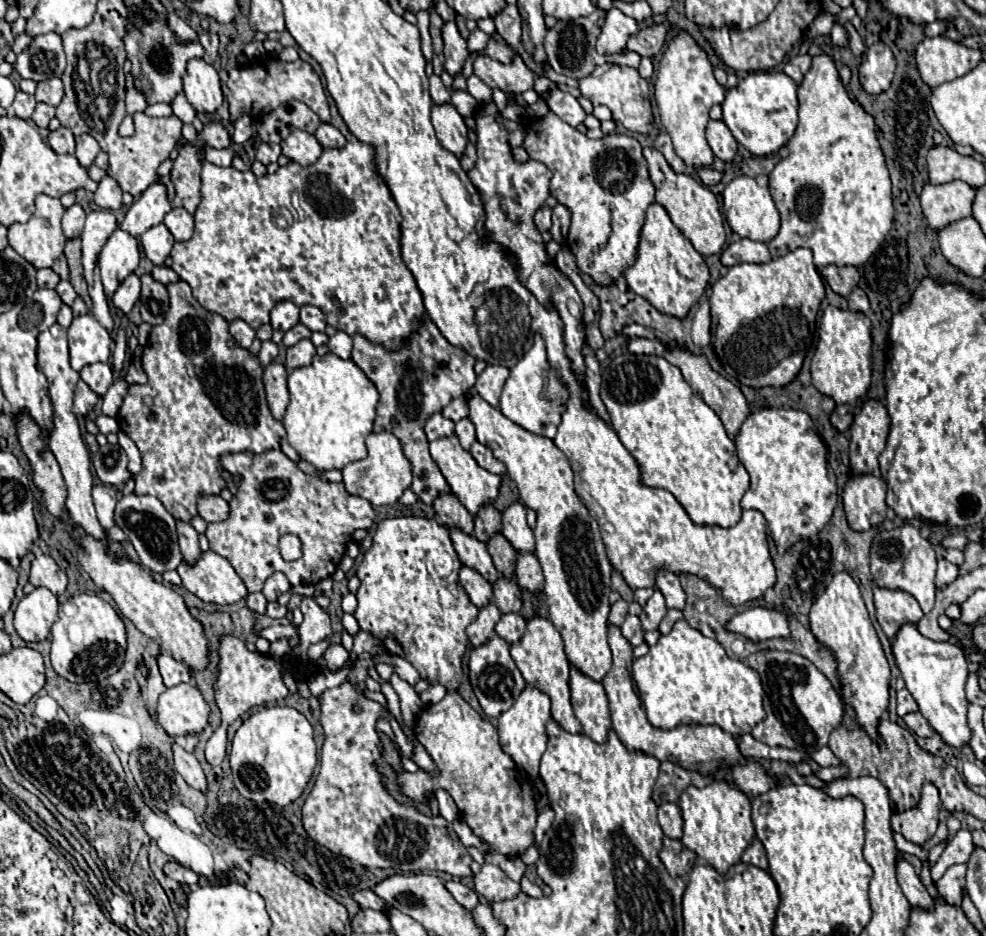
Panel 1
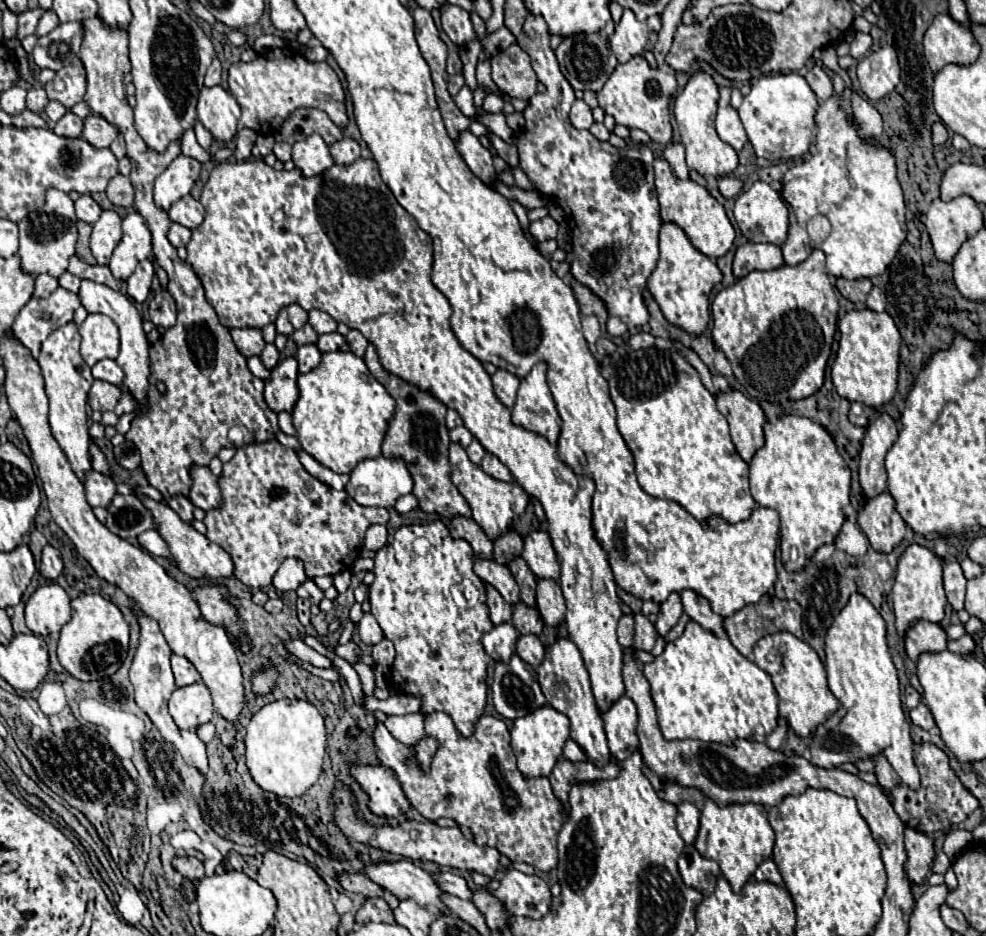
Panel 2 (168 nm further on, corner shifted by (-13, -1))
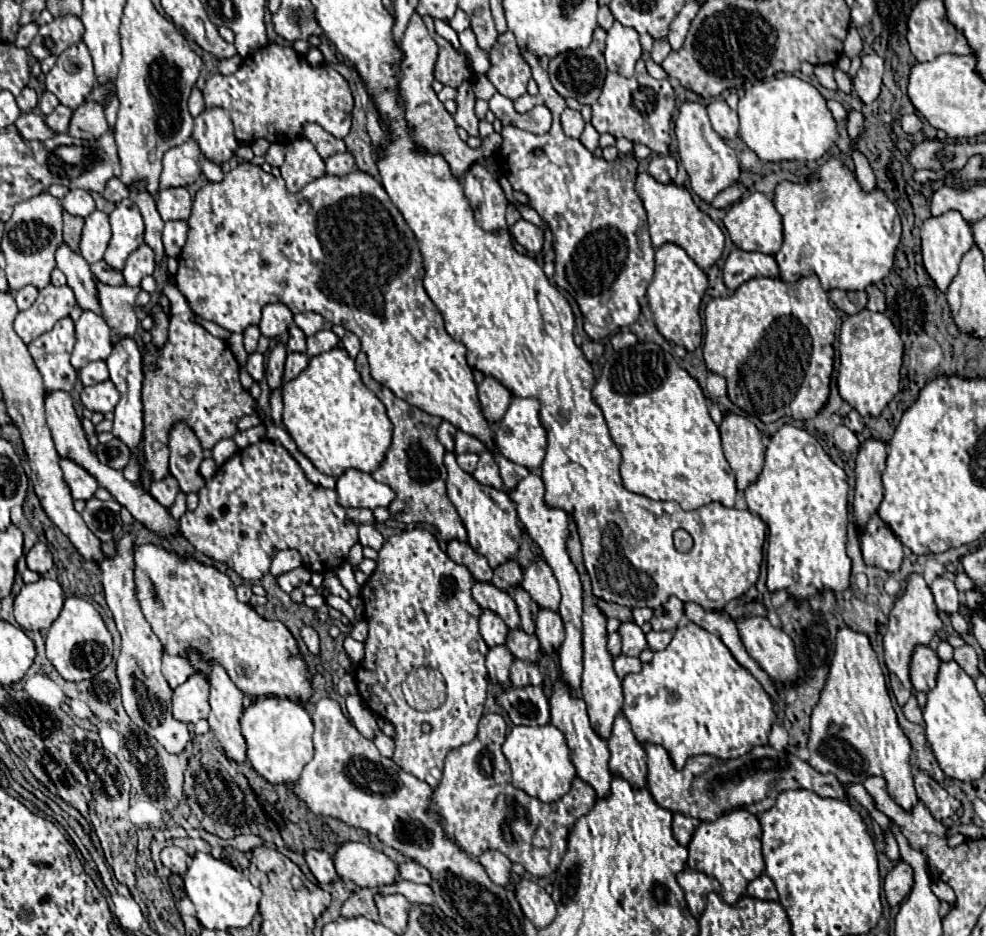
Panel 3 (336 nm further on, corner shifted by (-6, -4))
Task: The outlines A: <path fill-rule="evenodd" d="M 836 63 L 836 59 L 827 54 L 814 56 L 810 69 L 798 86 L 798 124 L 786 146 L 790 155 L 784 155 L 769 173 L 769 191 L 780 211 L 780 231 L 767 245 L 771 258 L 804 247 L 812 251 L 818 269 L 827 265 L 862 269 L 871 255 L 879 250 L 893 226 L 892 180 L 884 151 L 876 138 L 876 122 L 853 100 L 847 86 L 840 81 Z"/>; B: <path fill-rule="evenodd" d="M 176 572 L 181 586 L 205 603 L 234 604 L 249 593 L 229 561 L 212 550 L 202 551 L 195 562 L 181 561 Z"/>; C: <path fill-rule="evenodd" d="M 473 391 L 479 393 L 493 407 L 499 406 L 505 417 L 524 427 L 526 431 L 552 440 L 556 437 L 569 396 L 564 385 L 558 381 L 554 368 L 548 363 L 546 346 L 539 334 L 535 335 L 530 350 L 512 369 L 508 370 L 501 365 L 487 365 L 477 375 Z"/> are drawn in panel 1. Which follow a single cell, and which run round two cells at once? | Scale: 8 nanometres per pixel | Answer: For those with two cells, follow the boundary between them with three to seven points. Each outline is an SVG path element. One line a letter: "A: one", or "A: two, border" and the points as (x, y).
A: one
B: one
C: two, border (509, 370), (498, 399), (499, 405)

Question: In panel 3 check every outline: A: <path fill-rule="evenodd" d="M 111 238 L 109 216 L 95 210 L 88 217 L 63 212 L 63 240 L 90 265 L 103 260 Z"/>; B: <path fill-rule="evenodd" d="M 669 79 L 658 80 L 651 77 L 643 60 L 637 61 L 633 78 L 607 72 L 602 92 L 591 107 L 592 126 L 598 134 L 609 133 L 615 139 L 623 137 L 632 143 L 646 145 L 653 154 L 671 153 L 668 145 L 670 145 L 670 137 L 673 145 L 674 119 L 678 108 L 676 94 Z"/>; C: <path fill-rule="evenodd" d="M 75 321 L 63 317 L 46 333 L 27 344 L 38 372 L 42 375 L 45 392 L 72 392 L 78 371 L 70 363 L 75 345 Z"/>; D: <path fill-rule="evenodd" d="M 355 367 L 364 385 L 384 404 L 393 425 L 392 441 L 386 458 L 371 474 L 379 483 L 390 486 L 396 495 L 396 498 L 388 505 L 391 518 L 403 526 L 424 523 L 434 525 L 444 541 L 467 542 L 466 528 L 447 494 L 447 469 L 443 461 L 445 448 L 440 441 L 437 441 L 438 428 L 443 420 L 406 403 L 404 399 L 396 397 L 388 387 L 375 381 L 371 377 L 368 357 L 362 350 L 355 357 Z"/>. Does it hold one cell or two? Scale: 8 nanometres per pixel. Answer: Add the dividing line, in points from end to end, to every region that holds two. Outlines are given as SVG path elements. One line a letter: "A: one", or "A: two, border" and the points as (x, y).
A: two, border (85, 218), (78, 244), (79, 251)
B: one
C: one
D: one

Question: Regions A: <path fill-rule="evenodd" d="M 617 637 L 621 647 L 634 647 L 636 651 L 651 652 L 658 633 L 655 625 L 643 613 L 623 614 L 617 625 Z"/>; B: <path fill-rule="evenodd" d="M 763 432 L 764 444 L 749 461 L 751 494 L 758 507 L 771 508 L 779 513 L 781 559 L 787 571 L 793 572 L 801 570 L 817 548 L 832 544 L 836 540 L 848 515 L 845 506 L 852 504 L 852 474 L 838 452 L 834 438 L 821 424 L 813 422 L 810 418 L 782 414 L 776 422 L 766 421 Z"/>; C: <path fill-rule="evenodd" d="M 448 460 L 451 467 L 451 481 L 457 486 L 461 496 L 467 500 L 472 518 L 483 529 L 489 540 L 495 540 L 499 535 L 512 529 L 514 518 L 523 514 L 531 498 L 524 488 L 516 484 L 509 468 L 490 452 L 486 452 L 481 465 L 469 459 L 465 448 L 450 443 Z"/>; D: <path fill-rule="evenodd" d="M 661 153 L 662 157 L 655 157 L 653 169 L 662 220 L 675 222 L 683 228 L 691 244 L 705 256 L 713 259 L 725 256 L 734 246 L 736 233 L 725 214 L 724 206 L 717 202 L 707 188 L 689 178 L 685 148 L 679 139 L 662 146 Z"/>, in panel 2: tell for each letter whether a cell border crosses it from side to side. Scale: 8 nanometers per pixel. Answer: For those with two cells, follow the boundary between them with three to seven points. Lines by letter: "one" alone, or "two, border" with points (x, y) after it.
A: two, border (634, 614), (633, 630), (632, 646)
B: one
C: two, border (481, 465), (487, 473), (495, 478), (503, 481), (513, 481)
D: two, border (662, 156), (669, 164), (670, 169), (680, 179), (689, 178)

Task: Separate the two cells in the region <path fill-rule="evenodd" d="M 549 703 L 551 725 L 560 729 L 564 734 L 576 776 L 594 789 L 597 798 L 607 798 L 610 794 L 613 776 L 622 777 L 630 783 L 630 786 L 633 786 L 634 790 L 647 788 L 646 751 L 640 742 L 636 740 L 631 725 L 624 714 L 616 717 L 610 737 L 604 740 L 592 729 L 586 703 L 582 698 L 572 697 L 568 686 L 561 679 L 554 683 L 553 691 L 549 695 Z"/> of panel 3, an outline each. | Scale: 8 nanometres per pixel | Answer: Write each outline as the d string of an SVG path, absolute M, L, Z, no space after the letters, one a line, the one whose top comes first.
M561 679L554 683L553 691L549 695L549 703L551 725L560 729L564 734L576 776L594 789L597 798L607 798L610 794L611 783L613 783L613 774L609 766L610 750L608 749L607 740L602 739L592 729L586 703L582 698L572 697L568 686Z
M624 714L616 717L607 745L610 750L609 766L613 776L622 777L634 790L647 788L646 751L636 740Z

